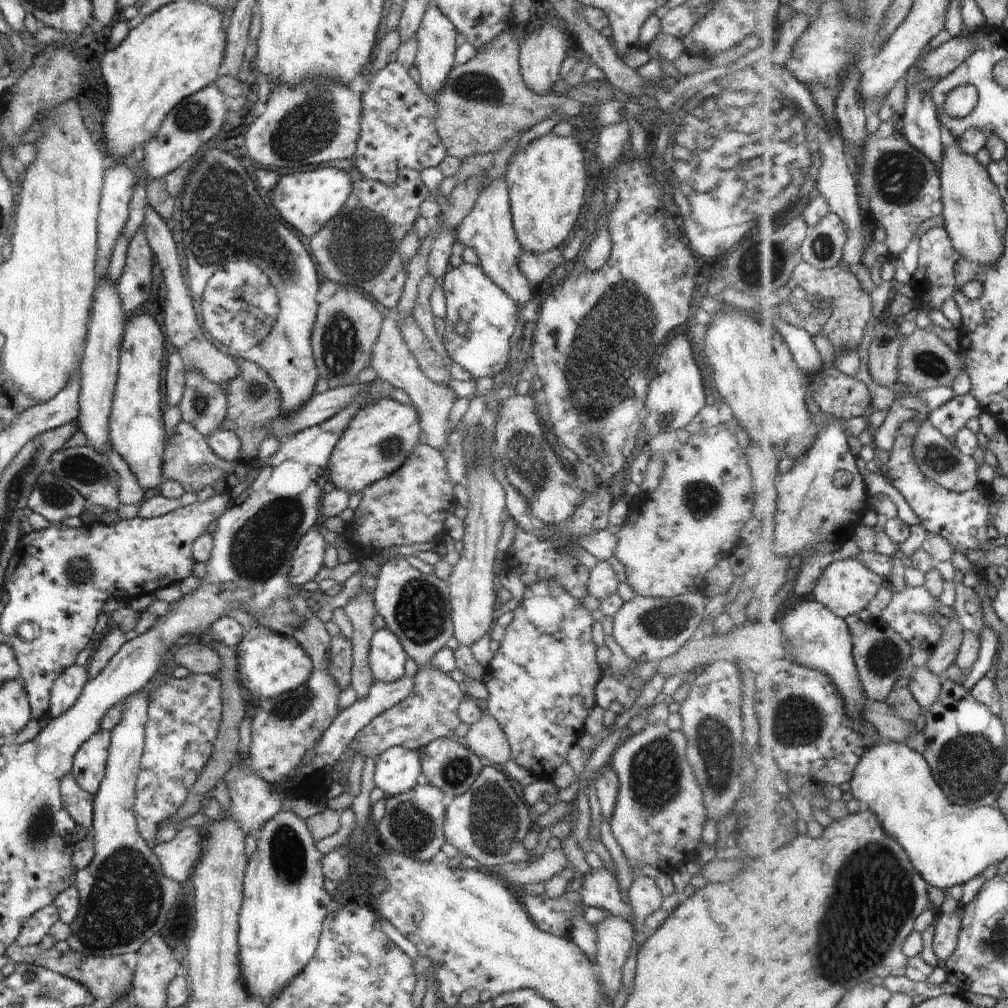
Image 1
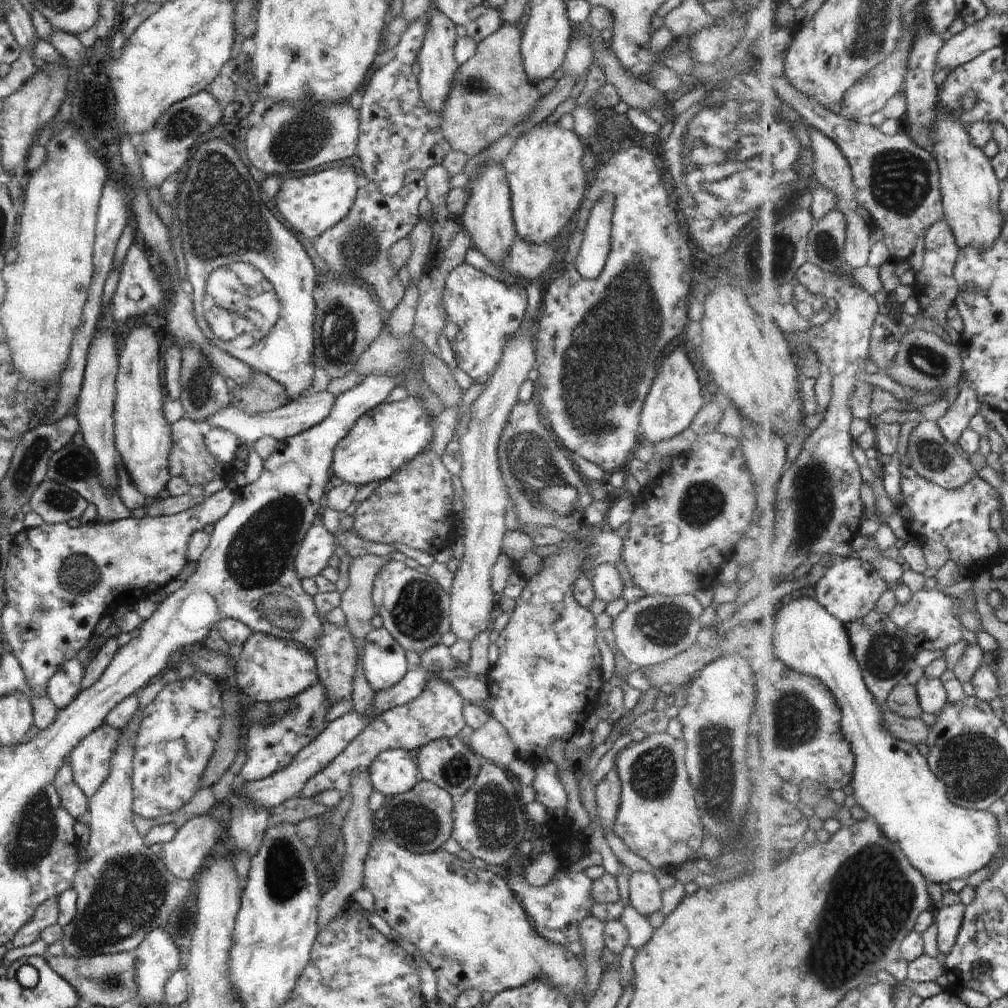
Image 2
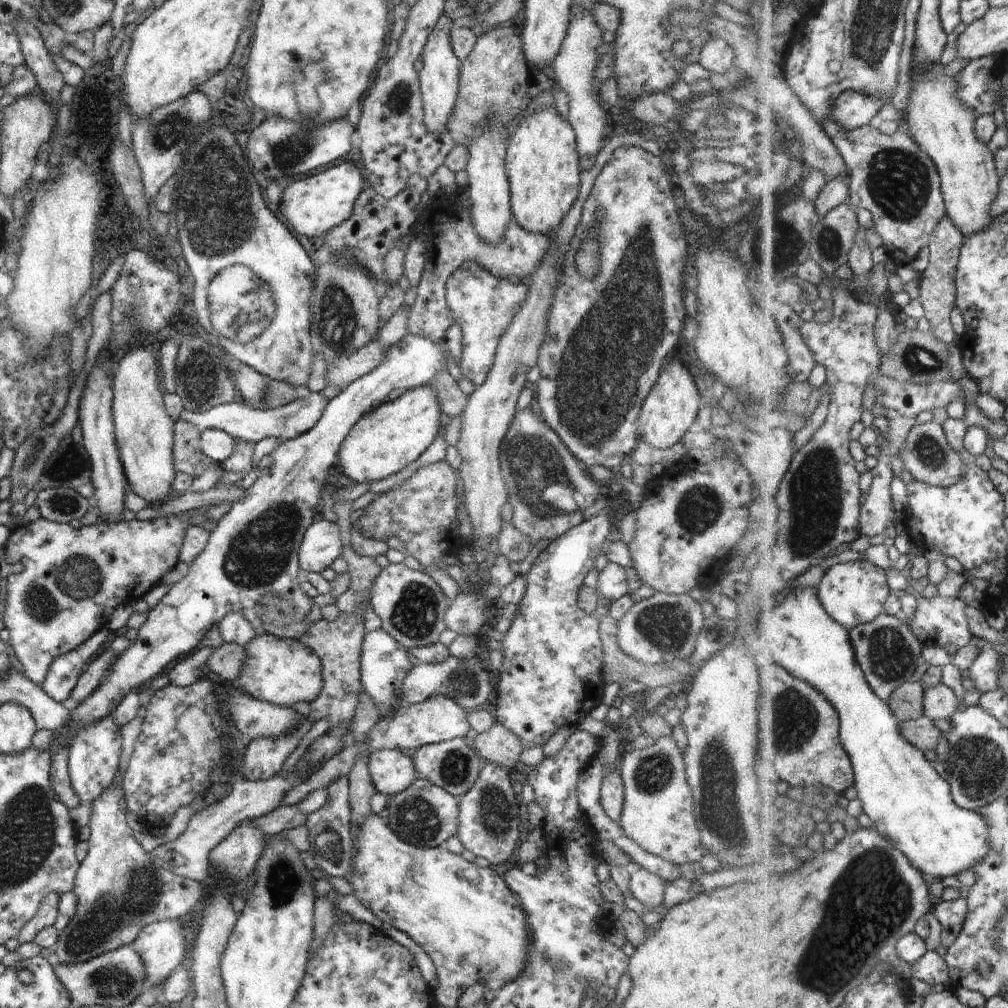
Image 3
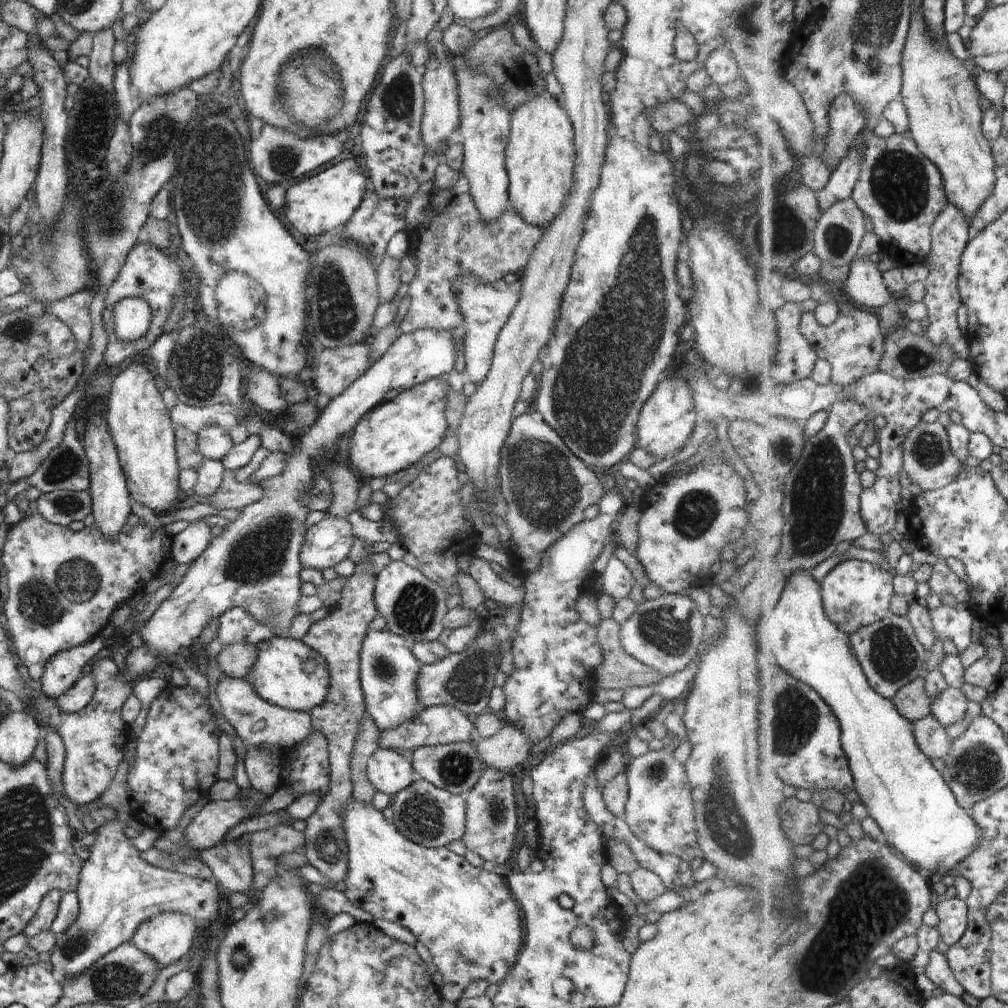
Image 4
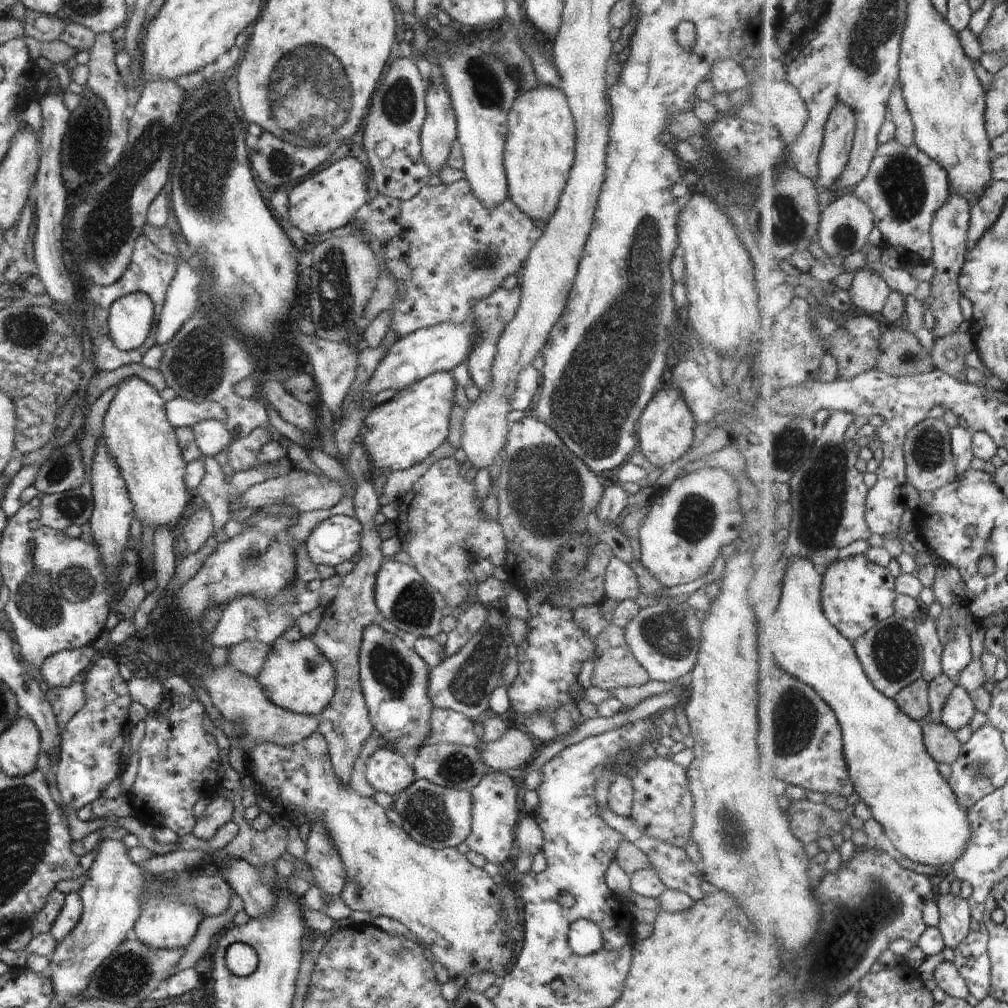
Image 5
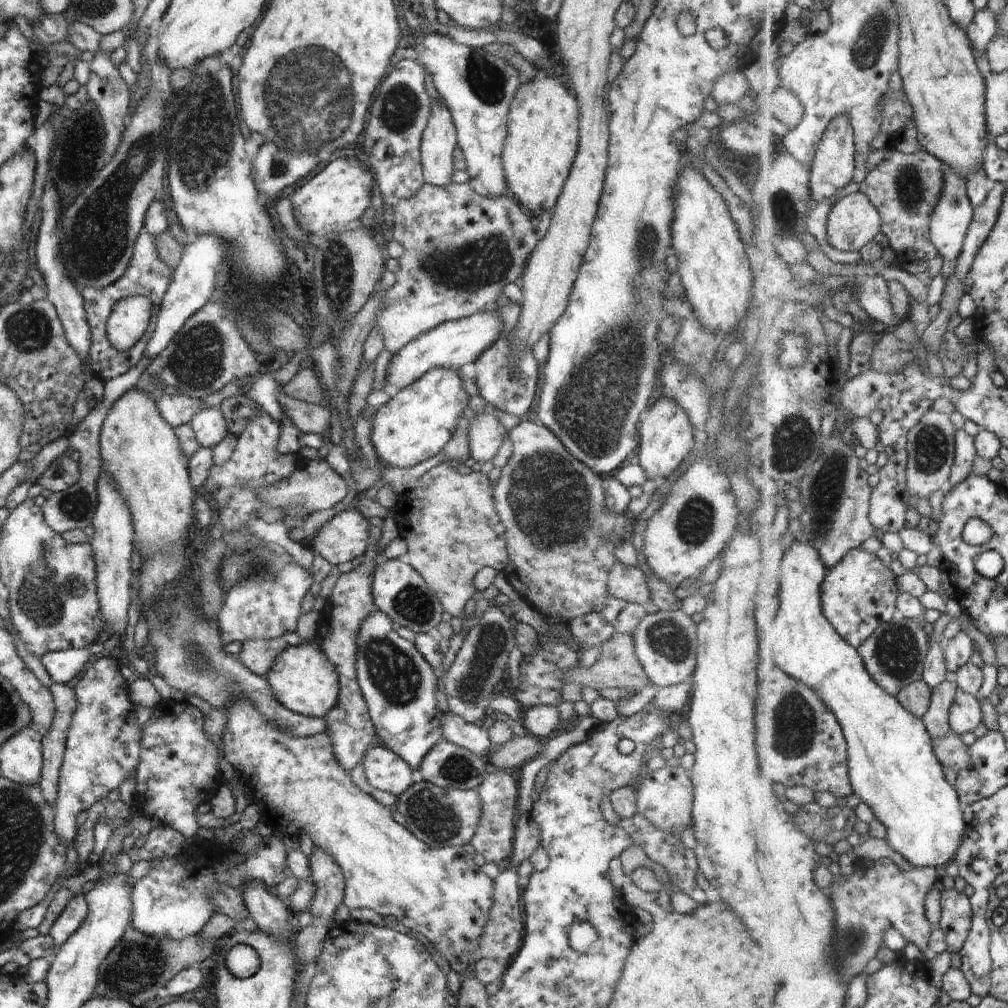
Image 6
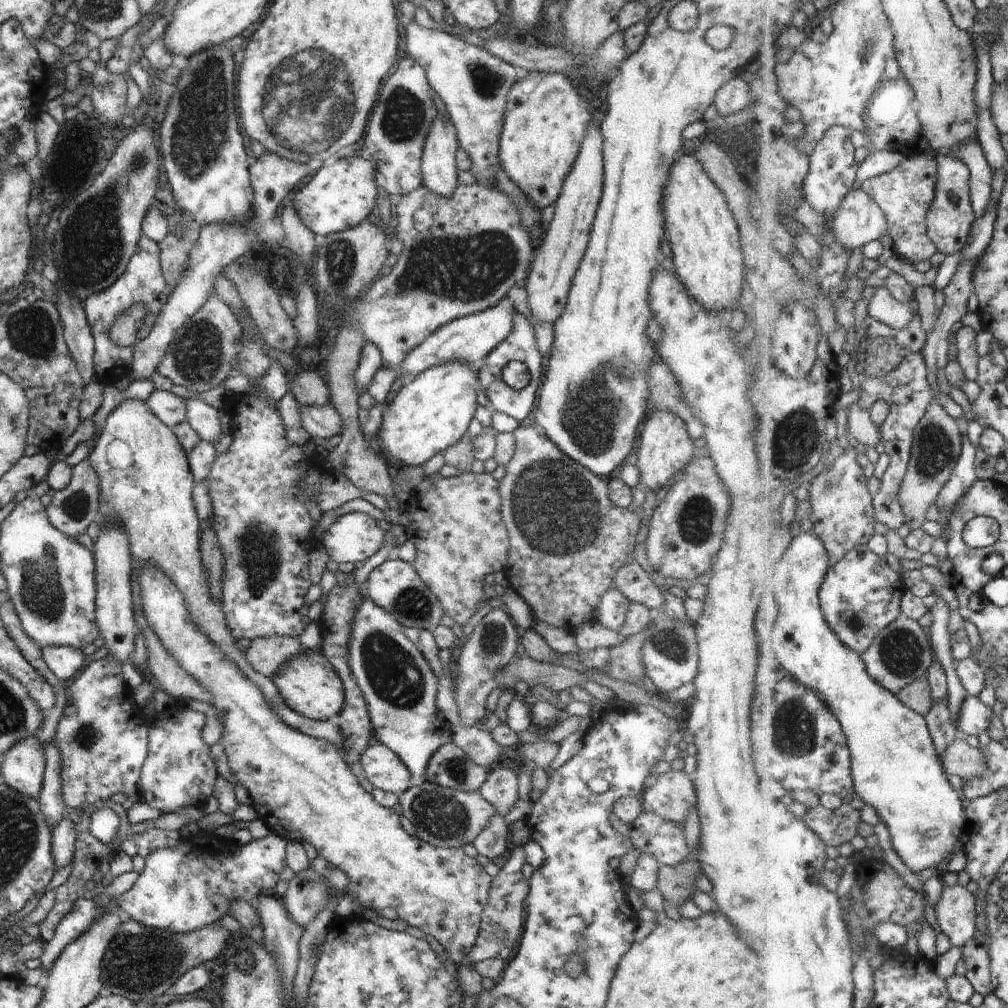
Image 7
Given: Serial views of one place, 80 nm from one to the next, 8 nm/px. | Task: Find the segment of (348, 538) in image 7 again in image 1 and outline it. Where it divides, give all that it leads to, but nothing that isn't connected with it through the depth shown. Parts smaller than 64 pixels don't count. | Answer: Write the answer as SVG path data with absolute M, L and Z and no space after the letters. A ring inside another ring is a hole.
M319 528L310 529L300 537L296 550L291 556L289 582L296 587L314 580L322 565L327 542Z

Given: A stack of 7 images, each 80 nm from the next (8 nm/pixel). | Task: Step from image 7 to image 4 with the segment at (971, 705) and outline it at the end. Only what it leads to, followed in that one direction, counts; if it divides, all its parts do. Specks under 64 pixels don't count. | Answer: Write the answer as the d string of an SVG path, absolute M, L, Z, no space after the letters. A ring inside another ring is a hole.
M948 687L938 698L933 700L931 713L944 726L952 726L964 720L969 712L969 696L956 687Z

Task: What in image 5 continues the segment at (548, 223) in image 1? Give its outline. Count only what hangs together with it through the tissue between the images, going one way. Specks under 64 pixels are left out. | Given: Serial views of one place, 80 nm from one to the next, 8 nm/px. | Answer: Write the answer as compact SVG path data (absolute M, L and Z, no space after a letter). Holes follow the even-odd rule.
M544 84L529 91L520 90L508 111L507 127L503 163L509 198L526 216L544 225L557 209L575 157L575 124L565 94L556 87Z

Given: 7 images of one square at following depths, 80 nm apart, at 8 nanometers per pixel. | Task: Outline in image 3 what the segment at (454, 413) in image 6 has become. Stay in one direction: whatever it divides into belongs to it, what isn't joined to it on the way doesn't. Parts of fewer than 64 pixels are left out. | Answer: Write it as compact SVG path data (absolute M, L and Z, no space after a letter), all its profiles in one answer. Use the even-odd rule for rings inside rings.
M430 385L416 387L394 401L383 402L356 421L342 441L336 467L350 482L368 484L400 472L434 442L440 413L438 397Z

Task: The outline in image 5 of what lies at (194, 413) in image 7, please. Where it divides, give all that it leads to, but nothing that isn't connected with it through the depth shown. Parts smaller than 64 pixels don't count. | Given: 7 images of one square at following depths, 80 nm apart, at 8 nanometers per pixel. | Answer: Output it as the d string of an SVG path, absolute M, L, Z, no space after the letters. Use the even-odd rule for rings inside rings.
M205 420L192 427L198 448L205 457L214 457L218 452L229 450L234 440L224 423L217 420Z

